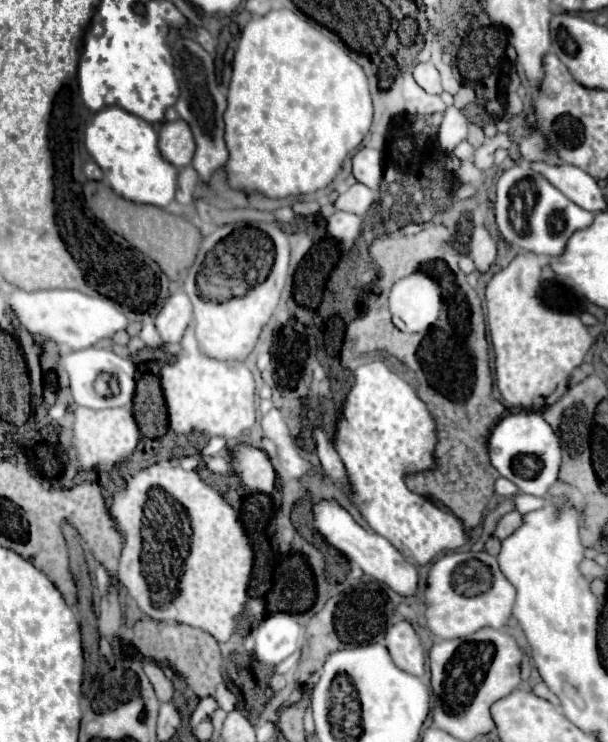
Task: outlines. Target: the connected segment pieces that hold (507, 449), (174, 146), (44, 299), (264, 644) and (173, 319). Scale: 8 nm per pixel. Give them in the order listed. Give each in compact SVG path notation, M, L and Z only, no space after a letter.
M517 411L505 415L491 431L489 455L493 467L501 473L501 477L513 481L521 493L529 493L535 497L547 495L549 487L557 479L561 465L559 437L553 433L543 415L535 411Z
M179 119L173 123L163 123L157 145L159 145L161 157L169 161L173 167L183 169L191 165L191 159L195 155L195 141L185 121Z
M15 289L7 305L13 313L13 319L21 329L29 331L33 337L43 337L55 341L59 347L67 345L71 349L85 349L97 343L99 339L109 339L117 331L127 329L129 319L121 311L115 301L107 297L91 297L81 291L65 291L65 289L49 289L49 291L33 291L25 293Z
M289 613L269 615L257 629L255 657L267 667L277 667L301 647L301 633L297 617L289 617Z
M183 291L173 293L155 317L155 329L163 343L179 343L193 319L193 307Z

